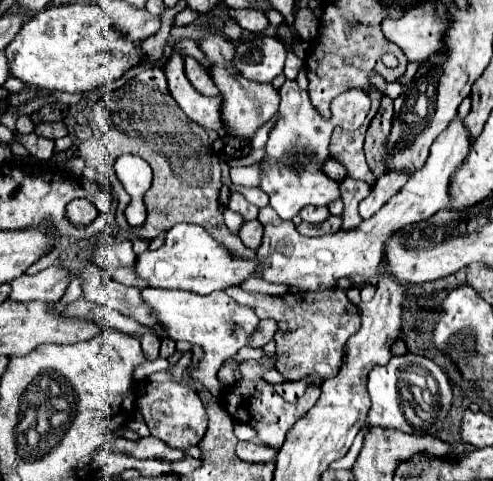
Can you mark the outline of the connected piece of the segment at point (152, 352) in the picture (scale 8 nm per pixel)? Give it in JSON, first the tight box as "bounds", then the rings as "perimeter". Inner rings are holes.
{"bounds":[138,335,160,361],"perimeter":[[[142,335],[142,337],[138,337],[138,339],[140,339],[140,343],[142,343],[142,349],[144,349],[146,357],[148,357],[150,361],[158,359],[158,349],[160,349],[160,339],[158,339],[156,335]]]}

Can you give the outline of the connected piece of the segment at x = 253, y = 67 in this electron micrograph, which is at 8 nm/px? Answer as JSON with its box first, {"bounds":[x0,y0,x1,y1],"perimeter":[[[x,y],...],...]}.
{"bounds":[234,37,286,83],"perimeter":[[[258,37],[236,47],[234,65],[246,79],[270,83],[282,73],[286,53],[286,45],[278,37]]]}

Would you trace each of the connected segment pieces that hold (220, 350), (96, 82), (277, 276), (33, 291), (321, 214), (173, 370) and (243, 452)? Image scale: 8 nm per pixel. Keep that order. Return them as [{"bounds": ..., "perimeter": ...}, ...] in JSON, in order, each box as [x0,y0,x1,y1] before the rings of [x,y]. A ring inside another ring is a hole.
[{"bounds":[140,287,260,397],"perimeter":[[[144,287],[140,295],[144,295],[144,303],[152,309],[152,315],[164,325],[172,341],[182,339],[192,345],[200,345],[204,349],[204,357],[198,369],[192,373],[192,377],[200,379],[214,397],[222,397],[224,387],[218,381],[216,373],[224,363],[224,359],[236,355],[242,347],[248,345],[248,337],[252,337],[260,321],[256,313],[250,307],[238,305],[224,291],[216,291],[210,295],[196,295],[190,291],[166,291],[166,289]]]},{"bounds":[4,3,142,93],"perimeter":[[[88,3],[46,7],[22,25],[4,53],[8,57],[12,77],[26,85],[68,93],[80,93],[108,85],[142,59],[140,47],[124,41],[104,17],[100,7]]]},{"bounds":[256,117,470,291],"perimeter":[[[456,117],[448,129],[440,133],[440,137],[430,147],[430,157],[426,165],[416,171],[404,189],[400,189],[390,201],[370,219],[362,221],[360,227],[352,231],[338,231],[334,235],[322,235],[322,237],[304,237],[296,231],[292,221],[284,221],[276,217],[276,211],[272,207],[260,209],[260,223],[264,225],[264,241],[258,249],[260,257],[260,273],[256,277],[278,283],[286,287],[296,287],[298,291],[324,291],[334,289],[336,281],[340,277],[350,275],[362,275],[362,277],[376,277],[378,265],[382,261],[382,251],[392,237],[392,233],[398,233],[400,229],[424,221],[426,217],[432,217],[440,209],[448,207],[450,203],[450,177],[458,169],[458,165],[466,159],[470,147],[468,133],[464,129],[464,123]]]},{"bounds":[10,265,70,303],"perimeter":[[[52,265],[36,275],[20,275],[18,279],[12,281],[12,293],[10,293],[10,299],[12,301],[20,301],[20,303],[26,303],[26,301],[58,301],[66,287],[70,283],[70,275],[66,269],[58,267],[58,265]]]},{"bounds":[298,205,330,223],"perimeter":[[[308,205],[308,207],[304,207],[298,215],[302,217],[302,221],[308,221],[308,223],[322,223],[322,221],[326,221],[326,219],[330,217],[330,211],[328,211],[326,207]]]},{"bounds":[138,351,208,449],"perimeter":[[[186,351],[180,357],[180,361],[170,365],[166,371],[152,373],[146,381],[146,395],[140,397],[140,401],[138,401],[138,409],[144,415],[150,435],[170,443],[172,447],[180,447],[180,449],[198,445],[208,427],[206,409],[204,409],[198,393],[192,387],[188,387],[184,381],[184,371],[186,371],[190,359],[192,359],[192,353]]]},{"bounds":[236,441,276,463],"perimeter":[[[240,441],[236,445],[236,455],[248,463],[268,463],[276,459],[276,449],[268,445],[256,445],[252,441]]]}]

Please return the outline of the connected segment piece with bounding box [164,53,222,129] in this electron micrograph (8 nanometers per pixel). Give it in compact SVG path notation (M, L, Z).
M172 53L164 65L164 75L168 81L168 91L180 109L204 129L220 129L220 97L204 97L192 89L184 75L184 59Z

